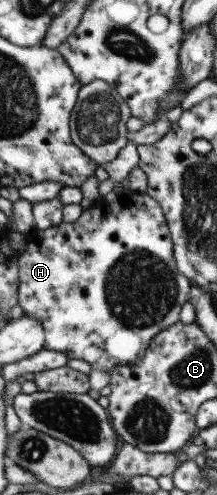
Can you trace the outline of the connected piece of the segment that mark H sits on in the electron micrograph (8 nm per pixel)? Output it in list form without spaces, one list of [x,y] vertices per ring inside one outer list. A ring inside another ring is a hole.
[[[124,192],[119,194],[116,201],[108,202],[100,198],[91,207],[83,209],[80,217],[73,222],[61,222],[59,225],[49,227],[49,229],[40,230],[36,227],[28,232],[26,236],[27,246],[22,254],[17,257],[19,266],[19,287],[17,287],[18,304],[24,311],[24,315],[29,315],[37,319],[45,327],[45,344],[42,349],[51,349],[51,351],[61,351],[70,359],[83,359],[85,363],[91,365],[95,371],[110,372],[117,365],[137,365],[143,359],[145,349],[149,347],[151,339],[161,333],[163,329],[171,327],[174,323],[179,322],[179,313],[181,307],[189,301],[189,289],[192,285],[177,268],[175,258],[173,257],[173,242],[166,217],[162,207],[147,193],[141,192]]]

